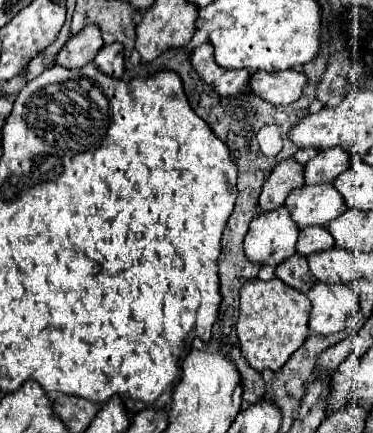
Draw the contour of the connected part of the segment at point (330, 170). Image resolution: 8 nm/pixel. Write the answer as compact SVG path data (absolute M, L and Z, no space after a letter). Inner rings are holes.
M339 147L331 151L321 151L305 163L305 185L333 183L347 167L349 155L345 155L345 151L339 151Z

